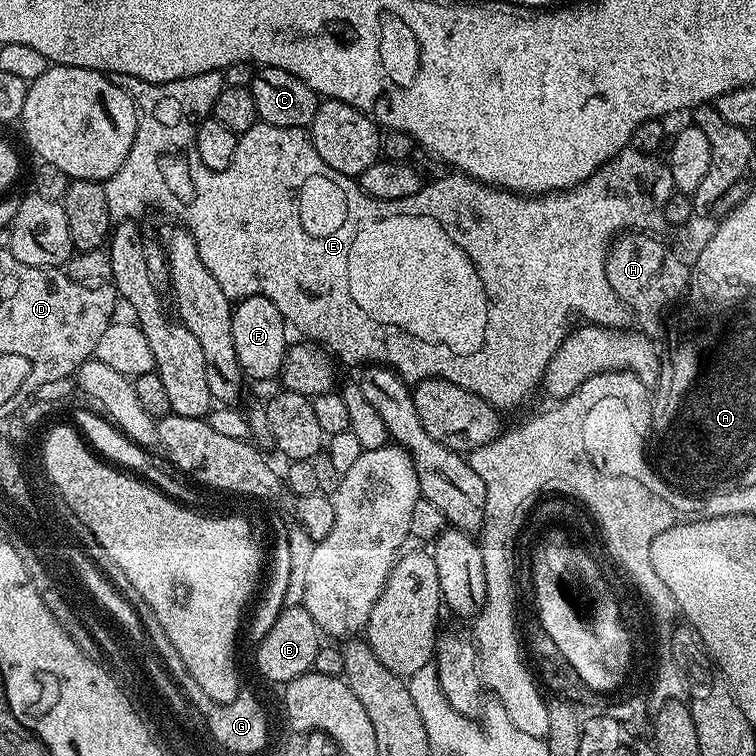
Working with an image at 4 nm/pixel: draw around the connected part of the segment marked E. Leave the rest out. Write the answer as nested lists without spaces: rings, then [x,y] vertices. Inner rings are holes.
[[[223,71],[194,74],[194,78],[182,78],[165,84],[151,84],[137,76],[117,72],[111,73],[110,79],[131,96],[136,104],[137,114],[136,137],[130,146],[130,154],[126,154],[126,162],[111,178],[103,181],[108,212],[113,218],[124,222],[129,219],[127,216],[140,216],[147,208],[172,208],[173,214],[176,215],[173,217],[179,218],[195,238],[202,262],[209,266],[224,264],[222,283],[229,300],[235,302],[244,299],[245,296],[270,298],[278,306],[285,321],[304,335],[301,337],[317,345],[326,346],[333,357],[341,356],[348,364],[364,366],[371,362],[376,366],[393,368],[410,386],[415,386],[422,380],[442,378],[446,382],[454,382],[454,386],[462,386],[478,394],[478,398],[482,398],[497,410],[516,408],[535,388],[537,391],[538,385],[543,381],[546,366],[550,366],[550,358],[554,358],[558,346],[570,331],[568,319],[572,316],[572,308],[581,316],[583,319],[581,321],[600,324],[604,328],[623,327],[623,309],[617,304],[614,286],[610,286],[610,278],[606,278],[608,249],[612,247],[612,241],[625,229],[663,229],[664,207],[674,191],[667,163],[659,155],[639,152],[629,146],[621,150],[613,160],[602,165],[598,172],[586,178],[579,186],[563,192],[517,194],[494,188],[491,184],[483,184],[473,176],[448,174],[452,176],[444,176],[433,184],[425,183],[418,190],[418,194],[410,194],[410,198],[379,200],[364,193],[353,177],[326,166],[326,162],[322,162],[322,154],[314,150],[312,137],[305,129],[283,128],[263,122],[257,122],[237,139],[234,162],[230,162],[226,170],[215,172],[202,166],[202,158],[198,158],[196,125],[198,118],[211,113],[218,94],[226,87]]]

